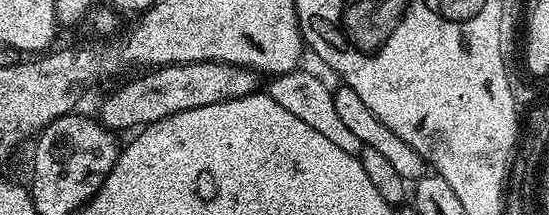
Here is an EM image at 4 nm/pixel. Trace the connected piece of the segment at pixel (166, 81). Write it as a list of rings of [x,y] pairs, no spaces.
[[[221,62],[197,64],[169,64],[162,68],[144,71],[143,76],[111,92],[103,100],[97,119],[104,128],[120,130],[156,124],[167,116],[181,114],[185,110],[197,110],[201,106],[213,106],[217,102],[236,100],[256,95],[260,91],[260,73],[251,68]]]

